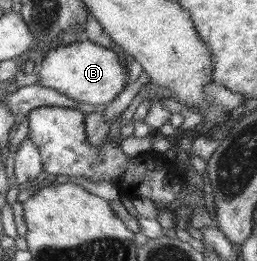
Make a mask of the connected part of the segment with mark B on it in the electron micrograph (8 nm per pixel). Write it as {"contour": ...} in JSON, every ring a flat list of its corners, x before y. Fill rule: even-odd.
{"contour":[[81,39,68,45,56,46,43,56,43,60,37,65,36,73,40,75,40,82,36,83,46,88,53,88,58,92,64,93,77,102,86,104,109,104,123,92,125,87,130,83,128,72,120,64,117,54,111,48,97,46,87,39]]}

